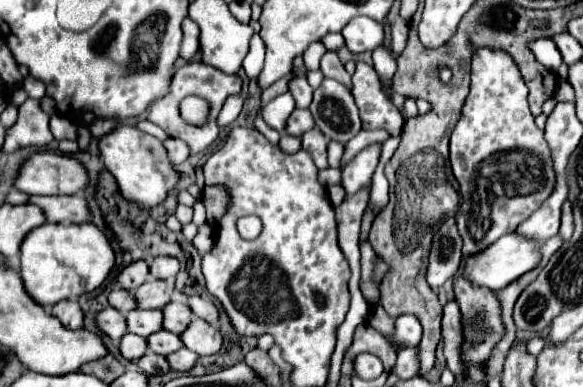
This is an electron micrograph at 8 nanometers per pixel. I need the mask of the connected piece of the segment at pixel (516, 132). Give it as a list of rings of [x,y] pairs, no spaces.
[[[479,48],[471,54],[471,92],[465,100],[461,118],[451,134],[451,170],[459,184],[459,210],[455,214],[459,234],[463,238],[463,254],[475,254],[493,244],[499,236],[513,232],[519,222],[527,220],[555,190],[555,170],[551,150],[545,142],[543,130],[535,126],[535,118],[527,104],[527,86],[515,60],[505,50]]]

